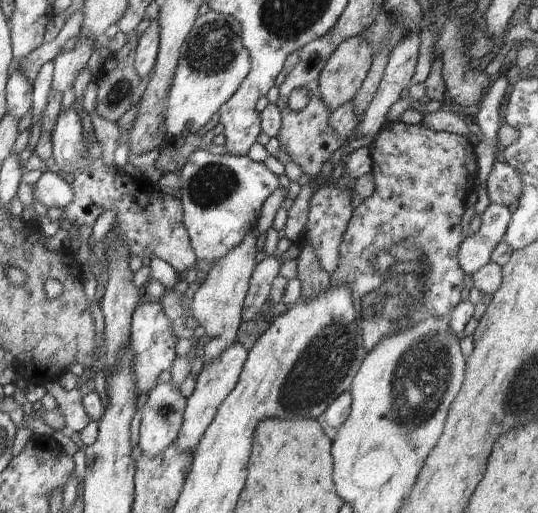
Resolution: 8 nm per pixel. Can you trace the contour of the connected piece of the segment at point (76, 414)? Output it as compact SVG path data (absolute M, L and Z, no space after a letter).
M57 384L48 388L55 397L55 401L61 409L63 417L65 417L67 432L79 434L92 420L83 408L82 394L78 388L76 387L72 391L66 391Z

